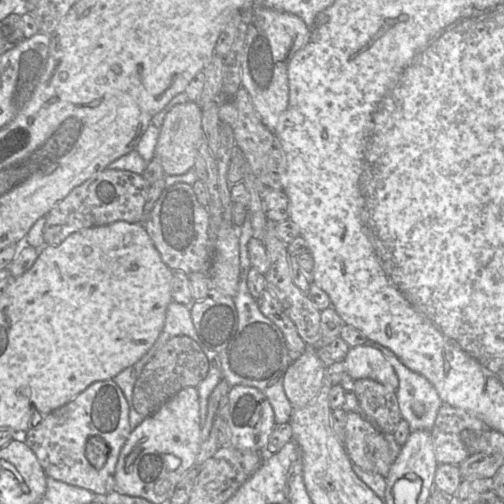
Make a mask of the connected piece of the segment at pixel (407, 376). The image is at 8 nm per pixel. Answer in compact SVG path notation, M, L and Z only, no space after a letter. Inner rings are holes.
M373 340L364 346L378 349L388 360L398 377L396 389L398 404L403 420L410 426L411 432L417 430L431 431L436 416L443 402L432 383L419 373L407 368L393 351ZM413 402L420 402L425 407L425 413L417 417L411 408Z

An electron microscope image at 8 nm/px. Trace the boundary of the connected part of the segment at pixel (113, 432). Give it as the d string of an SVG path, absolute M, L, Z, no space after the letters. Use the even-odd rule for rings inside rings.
M110 379L91 384L21 436L48 477L105 496L114 491L116 464L131 431L127 400L120 387ZM92 436L99 436L108 446L107 460L100 469L93 467L85 456L86 442Z

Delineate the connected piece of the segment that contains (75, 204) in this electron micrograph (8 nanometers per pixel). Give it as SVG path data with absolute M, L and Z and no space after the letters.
M104 169L75 187L44 217L43 238L48 246L57 246L69 235L82 229L116 221L138 223L143 216L147 199L147 185L141 174L125 170Z

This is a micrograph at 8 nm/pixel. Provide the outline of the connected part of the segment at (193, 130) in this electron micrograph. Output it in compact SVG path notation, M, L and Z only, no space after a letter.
M196 102L178 104L166 114L155 147L165 176L185 174L194 167L202 138L202 109Z

